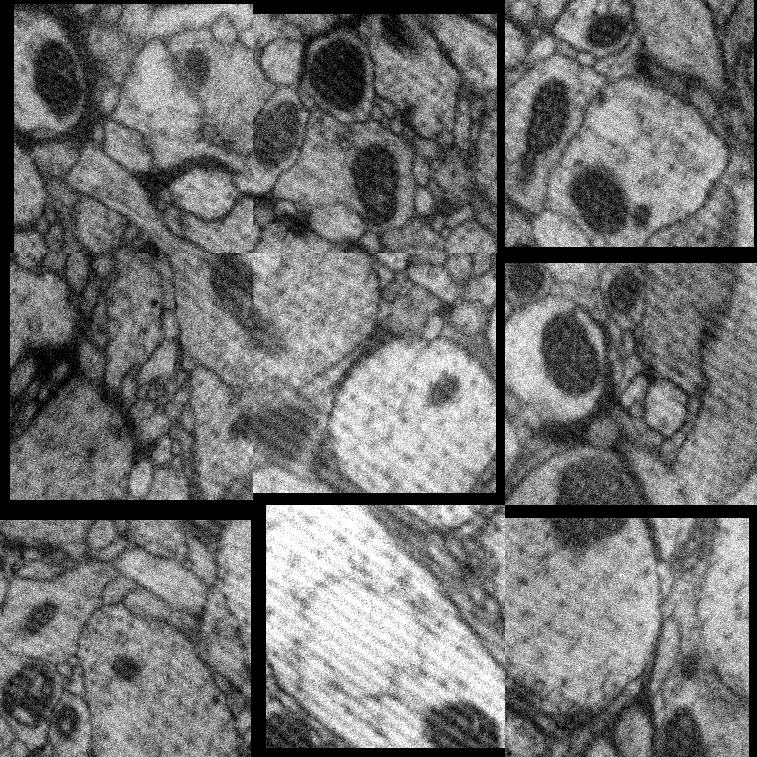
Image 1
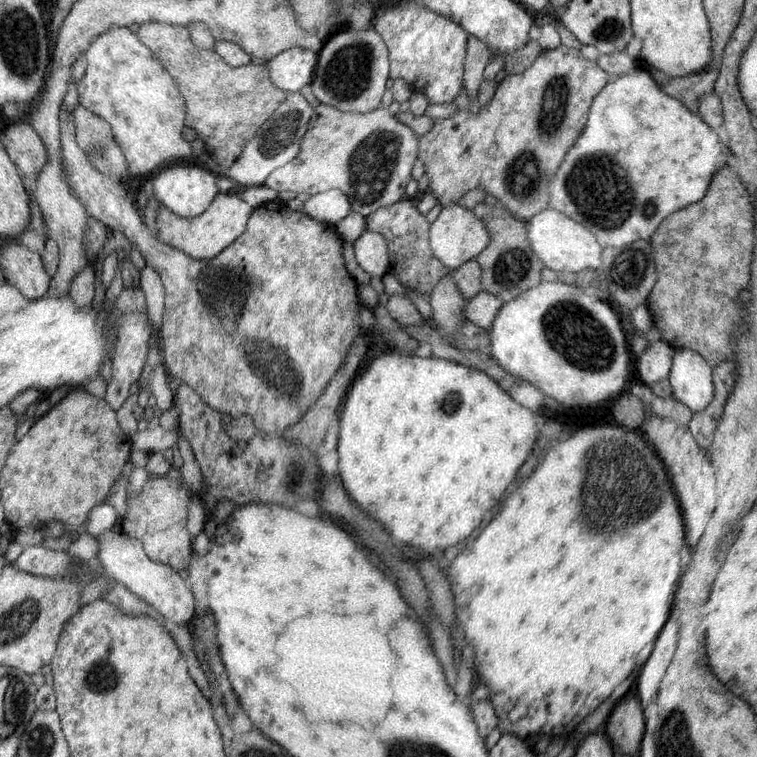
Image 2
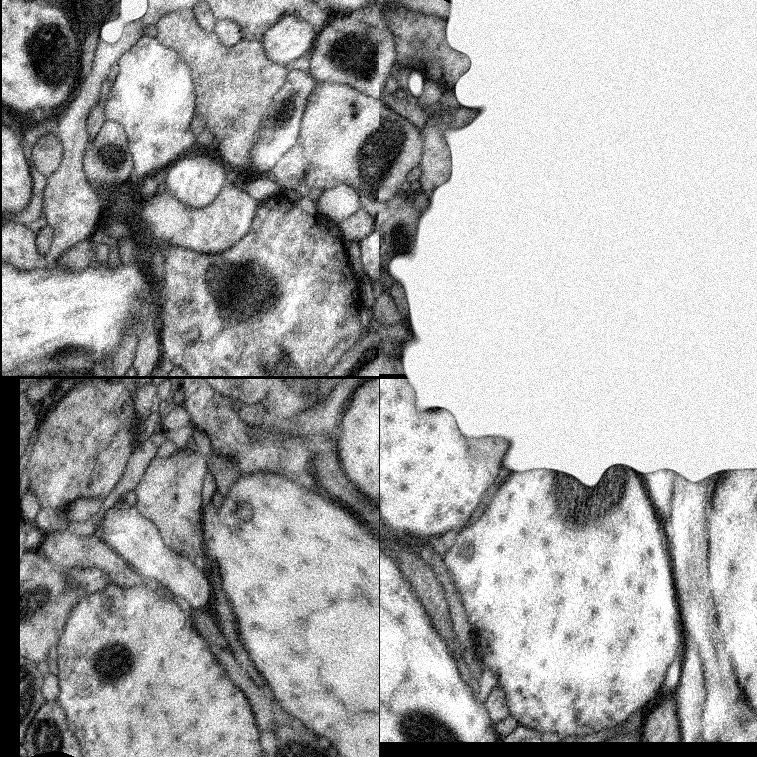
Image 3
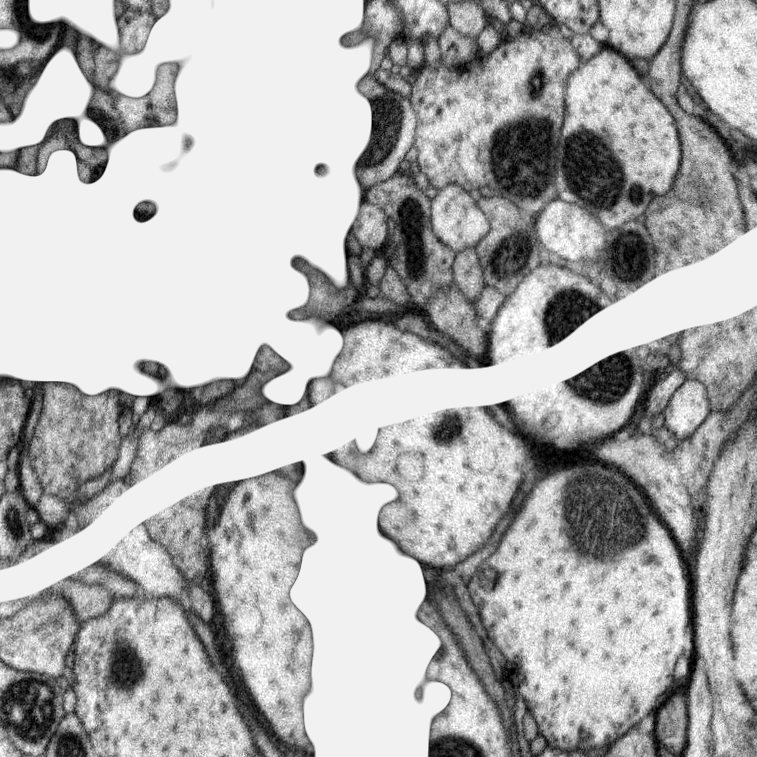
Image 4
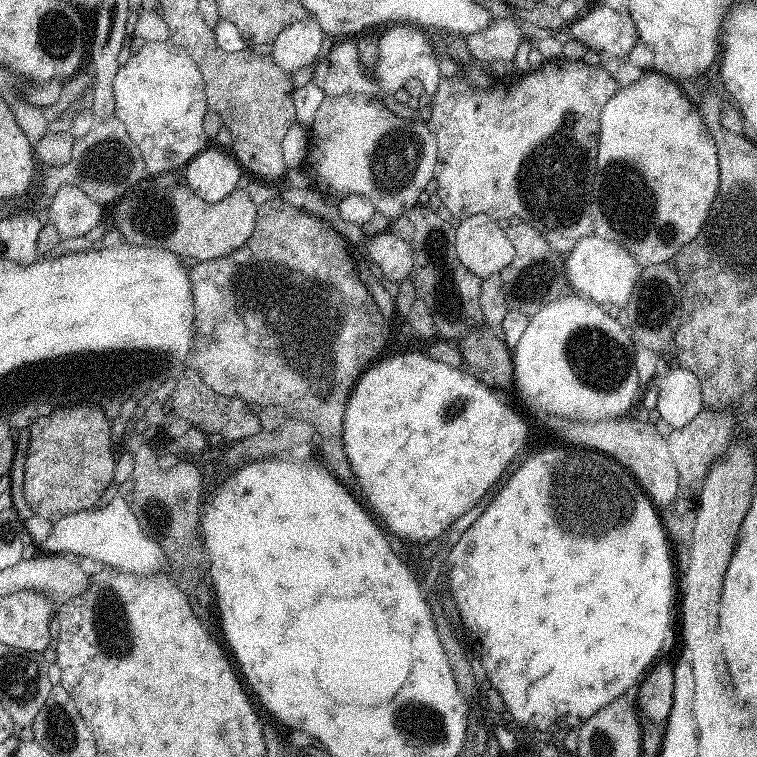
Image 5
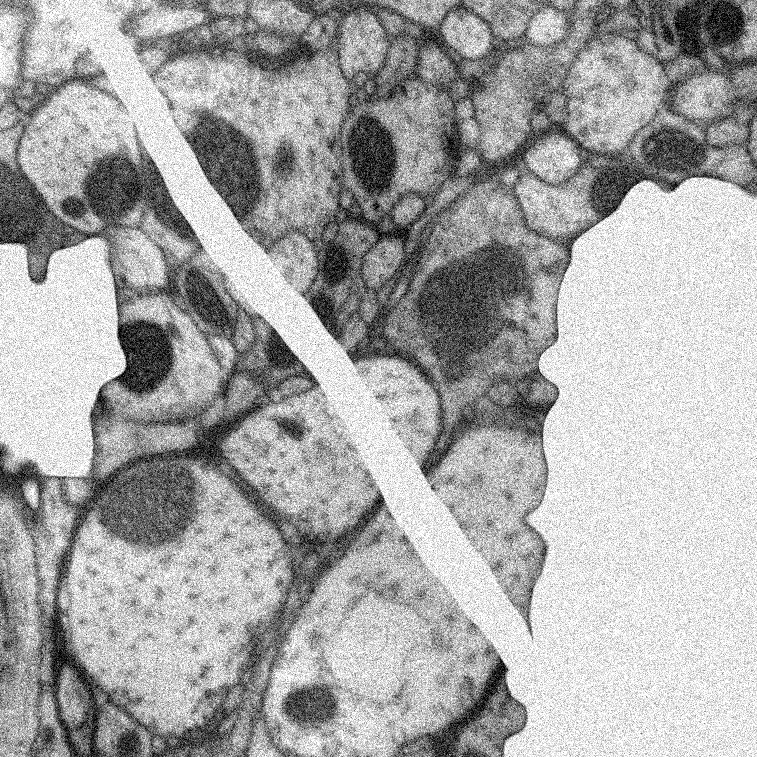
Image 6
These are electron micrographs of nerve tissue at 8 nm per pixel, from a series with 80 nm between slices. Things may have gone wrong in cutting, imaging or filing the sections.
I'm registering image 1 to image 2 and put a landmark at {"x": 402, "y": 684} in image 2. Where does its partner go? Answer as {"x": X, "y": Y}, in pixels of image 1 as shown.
{"x": 433, "y": 648}

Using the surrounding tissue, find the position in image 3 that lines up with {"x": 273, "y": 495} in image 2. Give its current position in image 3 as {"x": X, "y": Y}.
{"x": 273, "y": 471}

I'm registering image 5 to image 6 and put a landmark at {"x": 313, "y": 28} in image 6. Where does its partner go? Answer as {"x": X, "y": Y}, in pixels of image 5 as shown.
{"x": 468, "y": 44}

